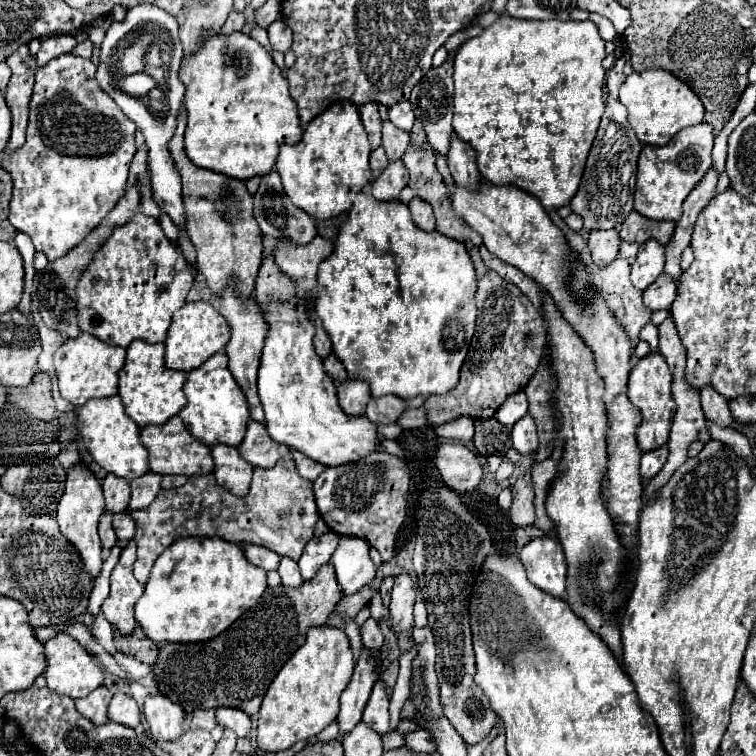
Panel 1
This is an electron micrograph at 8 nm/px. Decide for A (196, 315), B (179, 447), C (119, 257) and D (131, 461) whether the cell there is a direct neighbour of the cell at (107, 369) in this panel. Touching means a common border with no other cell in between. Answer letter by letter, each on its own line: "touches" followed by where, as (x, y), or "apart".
A: apart
B: apart
C: touches (103, 340)
D: touches (97, 398)

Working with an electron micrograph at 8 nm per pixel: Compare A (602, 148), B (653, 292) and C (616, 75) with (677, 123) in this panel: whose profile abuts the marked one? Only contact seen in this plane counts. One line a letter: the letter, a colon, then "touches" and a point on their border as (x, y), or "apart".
A: touches (629, 123)
B: apart
C: touches (620, 86)

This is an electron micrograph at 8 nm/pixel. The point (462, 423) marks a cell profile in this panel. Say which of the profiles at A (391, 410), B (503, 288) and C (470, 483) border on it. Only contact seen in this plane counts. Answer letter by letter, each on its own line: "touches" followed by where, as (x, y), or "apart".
A: apart
B: touches (455, 418)
C: touches (458, 442)

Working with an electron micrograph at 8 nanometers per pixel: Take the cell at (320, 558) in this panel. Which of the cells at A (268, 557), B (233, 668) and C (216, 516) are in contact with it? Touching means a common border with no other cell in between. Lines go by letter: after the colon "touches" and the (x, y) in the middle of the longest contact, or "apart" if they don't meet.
A: apart
B: touches (317, 571)
C: touches (304, 548)

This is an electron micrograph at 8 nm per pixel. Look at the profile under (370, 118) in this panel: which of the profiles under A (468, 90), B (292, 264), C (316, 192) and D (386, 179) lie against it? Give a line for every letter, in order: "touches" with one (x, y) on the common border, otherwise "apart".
A: apart
B: apart
C: touches (364, 128)
D: apart

